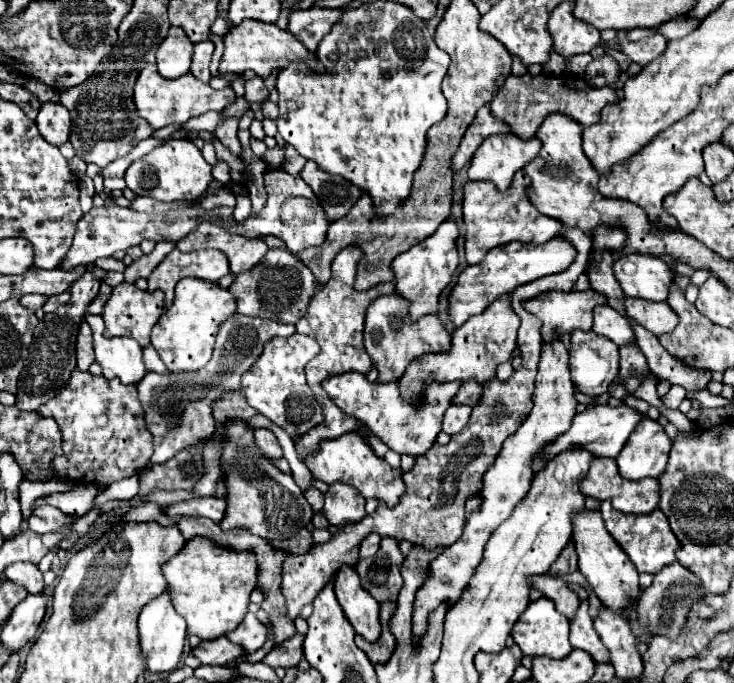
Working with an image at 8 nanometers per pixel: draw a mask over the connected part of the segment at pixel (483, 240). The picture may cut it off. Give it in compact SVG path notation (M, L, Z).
M517 172L511 186L505 192L497 192L489 182L467 182L463 194L463 222L467 228L465 236L465 258L469 264L477 264L487 250L507 242L535 242L543 244L561 232L561 222L537 212L525 194L529 178Z

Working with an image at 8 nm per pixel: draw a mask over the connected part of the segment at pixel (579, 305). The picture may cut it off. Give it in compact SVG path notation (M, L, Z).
M553 290L553 292L545 292L541 296L535 296L531 300L525 300L523 308L543 324L541 326L543 342L551 344L555 340L555 336L571 334L573 330L591 330L593 308L603 302L607 302L607 298L597 294L595 290L587 290L587 292L557 292L557 290Z

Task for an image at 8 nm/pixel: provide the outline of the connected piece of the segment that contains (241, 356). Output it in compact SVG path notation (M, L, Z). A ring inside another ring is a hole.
M235 314L219 324L215 350L209 364L197 372L181 372L181 374L155 374L147 372L137 384L139 400L145 410L145 422L149 432L155 438L155 454L149 464L161 464L169 460L183 448L193 446L197 440L209 438L215 430L215 420L211 416L211 402L225 392L241 390L241 374L249 370L249 366L261 354L263 344L273 336L289 336L295 332L295 326L281 324L273 320L263 320L257 316ZM203 400L201 406L193 408L193 402Z

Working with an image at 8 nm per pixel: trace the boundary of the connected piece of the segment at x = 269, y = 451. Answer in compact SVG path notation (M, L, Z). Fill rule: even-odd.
M265 428L255 430L255 442L267 458L283 458L283 450L271 430L265 430Z

